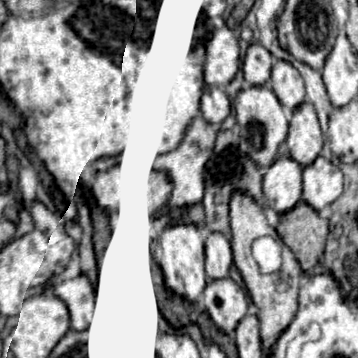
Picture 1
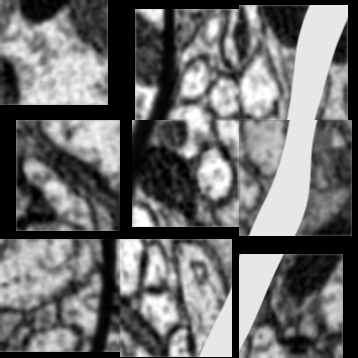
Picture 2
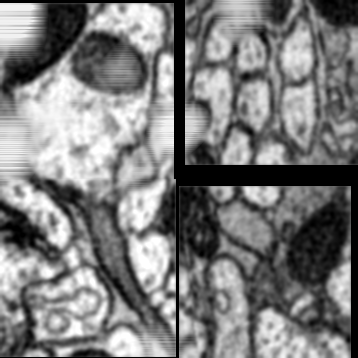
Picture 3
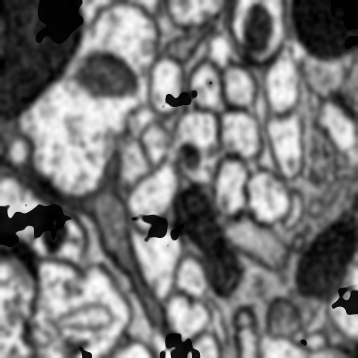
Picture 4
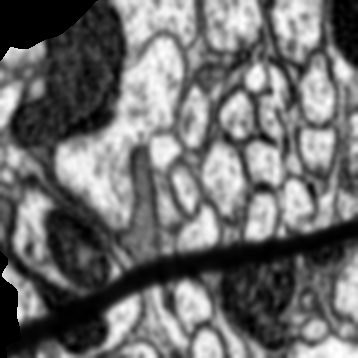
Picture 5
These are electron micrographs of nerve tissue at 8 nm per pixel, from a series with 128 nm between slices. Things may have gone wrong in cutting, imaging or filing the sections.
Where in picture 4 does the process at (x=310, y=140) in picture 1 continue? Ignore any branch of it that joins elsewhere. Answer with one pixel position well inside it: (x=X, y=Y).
(x=239, y=130)

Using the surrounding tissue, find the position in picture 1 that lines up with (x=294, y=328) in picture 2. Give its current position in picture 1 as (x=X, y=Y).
(x=356, y=287)

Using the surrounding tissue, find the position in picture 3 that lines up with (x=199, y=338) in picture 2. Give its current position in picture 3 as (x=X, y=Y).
(x=221, y=339)

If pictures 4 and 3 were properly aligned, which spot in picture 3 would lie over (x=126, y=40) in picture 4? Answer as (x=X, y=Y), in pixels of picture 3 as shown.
(x=129, y=31)

